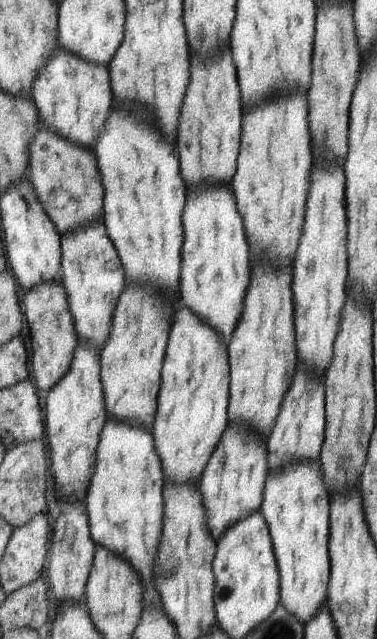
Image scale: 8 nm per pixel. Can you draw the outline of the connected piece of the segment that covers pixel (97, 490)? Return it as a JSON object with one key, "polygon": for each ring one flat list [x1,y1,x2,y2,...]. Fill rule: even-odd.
{"polygon":[[109,417,101,433,100,445,96,456,96,469,89,492,85,500,88,506,89,522,92,537,97,545,107,547,116,555,129,560,144,580,144,612,148,607,162,606,162,596,154,583,153,567,160,549,161,537,164,532,165,501,164,468,162,458,157,454,156,442,151,432,131,427,114,417]]}

